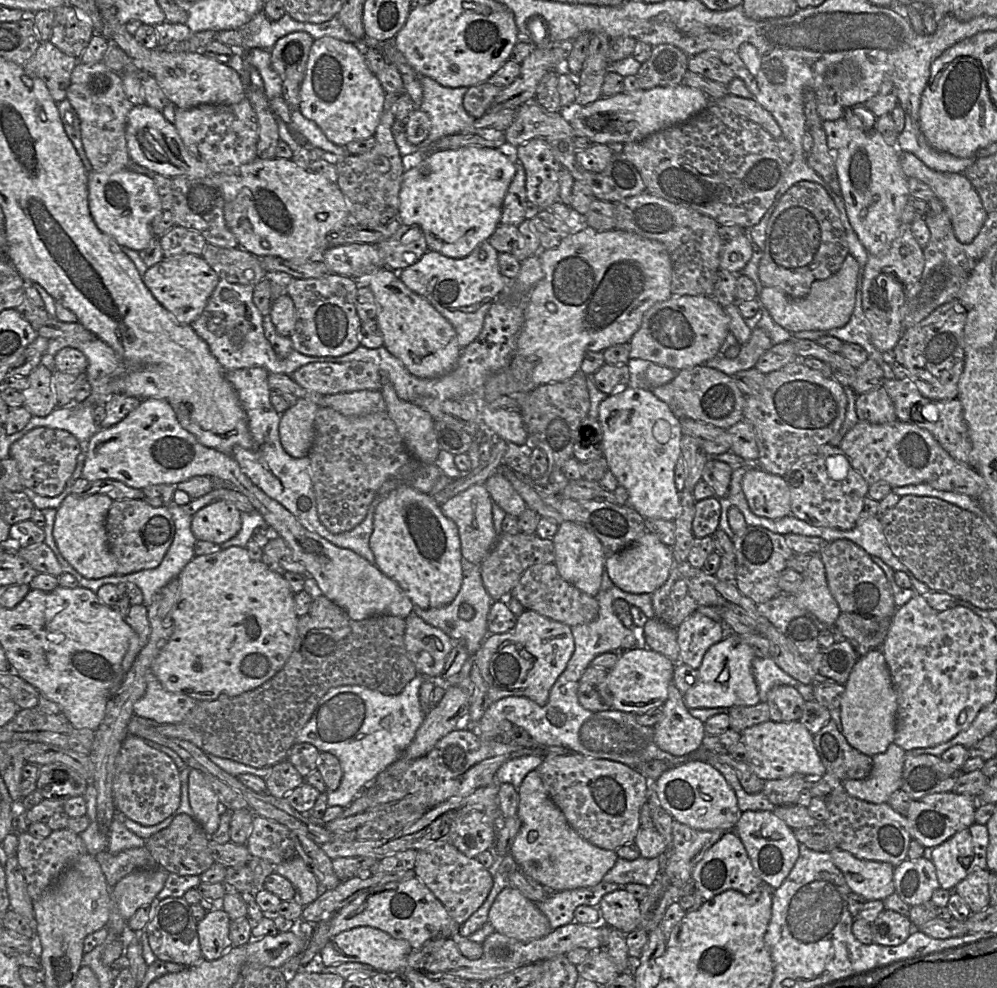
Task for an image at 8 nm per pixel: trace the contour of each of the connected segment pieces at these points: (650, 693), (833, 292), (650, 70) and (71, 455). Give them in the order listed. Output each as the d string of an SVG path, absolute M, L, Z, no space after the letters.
M631 648L621 652L608 674L613 708L638 715L663 706L668 698L669 685L673 683L675 667L676 663L649 648Z
M848 254L839 271L825 280L815 281L809 294L794 298L773 287L763 287L758 301L767 308L772 319L791 333L807 330L842 328L850 320L855 307L859 264Z
M671 44L652 47L649 59L641 64L636 75L640 88L649 90L683 83L689 58L686 53Z
M39 427L13 443L10 446L9 457L16 461L25 488L41 496L56 497L64 490L72 476L79 453L79 442L70 432Z

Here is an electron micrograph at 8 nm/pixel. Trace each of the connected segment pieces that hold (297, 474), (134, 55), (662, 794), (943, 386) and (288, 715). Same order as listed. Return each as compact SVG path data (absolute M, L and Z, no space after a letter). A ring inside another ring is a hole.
M262 367L225 371L225 378L235 388L246 412L248 428L254 440L254 446L251 450L236 446L232 451L233 458L254 485L291 512L307 530L316 532L335 546L350 549L371 564L375 564L375 556L369 546L369 539L373 532L374 512L378 504L388 495L378 495L377 493L365 519L352 530L340 534L329 532L318 517L316 497L310 476L310 458L308 456L293 458L285 452L280 443L279 424L281 414L276 412L270 402L271 390L267 383L268 375L267 370ZM300 497L307 497L310 500L308 510L299 509L298 500Z
M115 8L104 10L102 17L107 31L106 39L110 43L116 43L139 69L156 79L169 102L176 108L187 109L202 104L236 104L245 99L240 75L228 65L198 52L168 52L161 48L145 48L118 21Z
M692 759L670 768L656 781L654 790L662 808L675 821L696 830L734 830L742 813L734 789L724 776L705 760Z
M953 299L938 307L927 318L905 330L892 350L895 379L911 381L920 394L932 401L949 401L958 395L958 382L964 369L964 328L966 310Z
M324 595L313 600L309 611L299 617L297 626L297 639L292 654L283 666L272 678L263 683L261 686L244 692L238 696L231 698L217 698L216 700L198 701L193 709L185 716L183 720L177 723L159 724L156 722L156 730L163 736L187 740L195 746L222 758L231 759L233 761L243 763L252 767L272 767L273 765L287 759L292 746L295 744L295 738L298 732L306 725L315 711L321 698L333 687L341 685L361 685L370 689L377 690L384 694L398 694L405 686L418 674L418 671L410 659L404 643L404 634L406 628L406 620L391 615L375 615L360 621L351 619L348 614L337 604L329 600Z

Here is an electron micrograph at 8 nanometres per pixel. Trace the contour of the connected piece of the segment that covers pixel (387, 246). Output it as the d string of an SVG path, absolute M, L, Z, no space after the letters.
M401 225L394 235L376 245L385 267L394 272L413 265L428 250L424 236L407 245L401 243L401 238L410 228L411 226Z

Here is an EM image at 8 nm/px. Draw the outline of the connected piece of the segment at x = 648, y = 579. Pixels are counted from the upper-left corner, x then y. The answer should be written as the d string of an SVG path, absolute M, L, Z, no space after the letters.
M647 531L630 546L608 556L605 561L605 569L613 584L621 590L633 594L652 594L667 581L674 564L675 560L671 547Z

